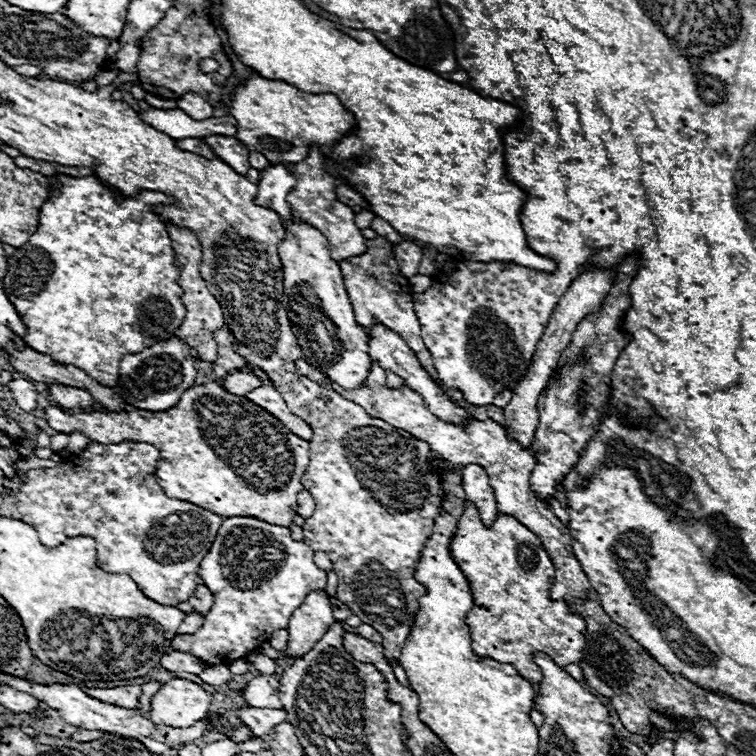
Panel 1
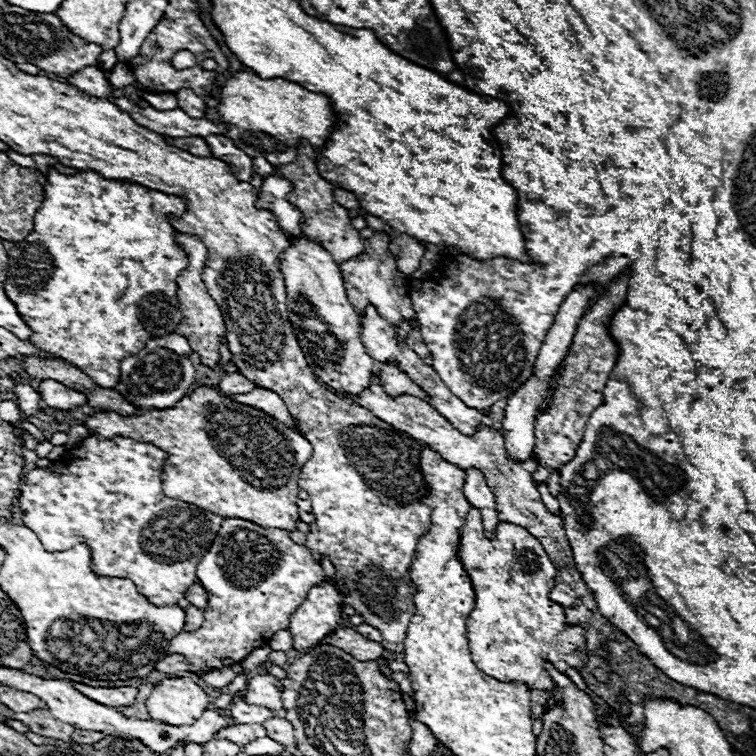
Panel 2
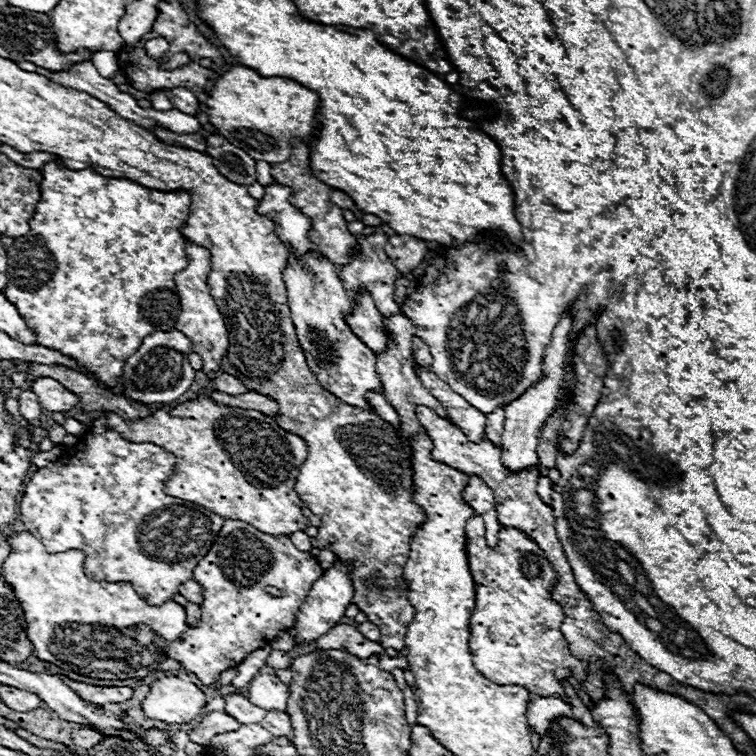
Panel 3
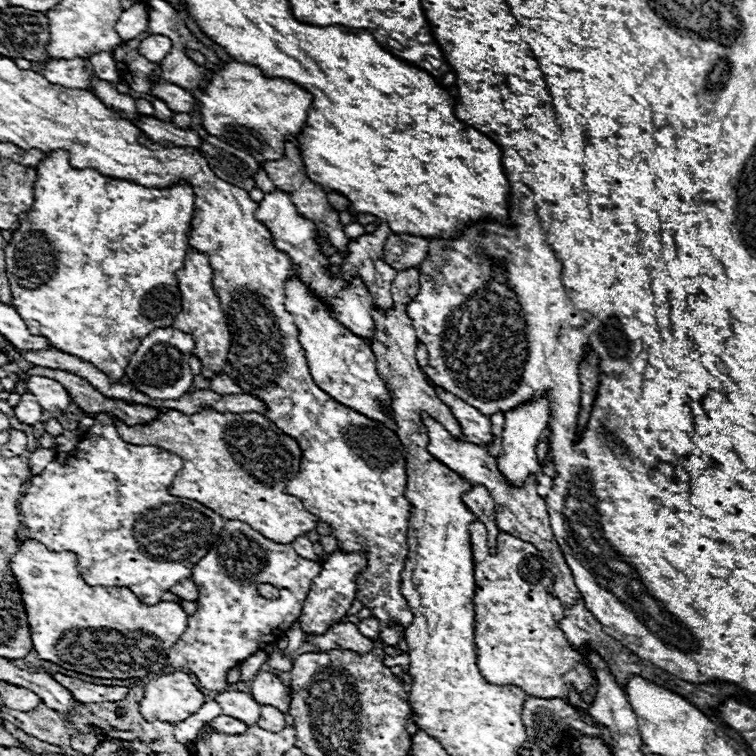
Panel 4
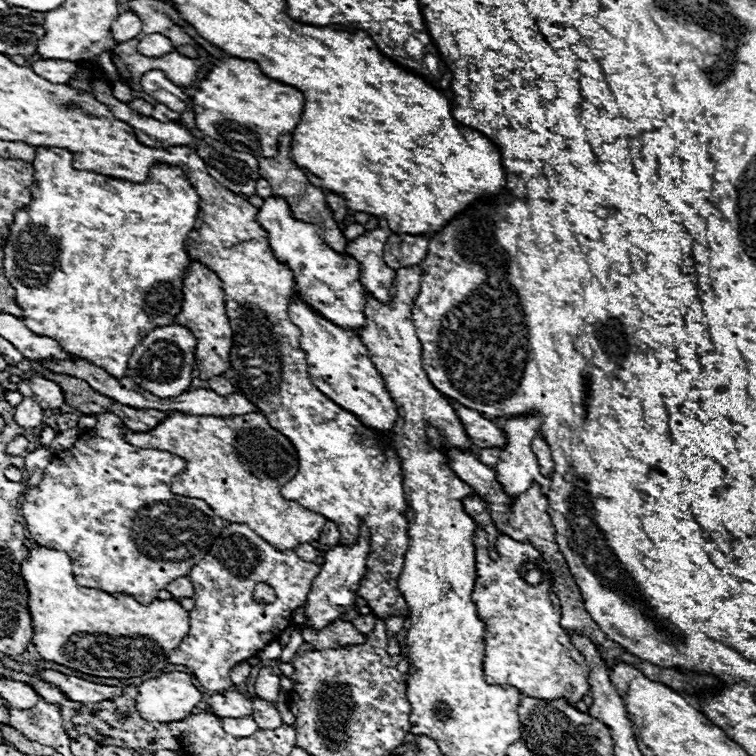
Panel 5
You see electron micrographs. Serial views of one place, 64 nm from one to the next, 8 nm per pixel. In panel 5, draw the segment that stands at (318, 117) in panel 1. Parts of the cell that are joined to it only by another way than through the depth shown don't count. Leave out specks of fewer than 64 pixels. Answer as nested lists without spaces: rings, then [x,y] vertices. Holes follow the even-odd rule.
[[[228,56],[220,58],[200,82],[200,90],[190,100],[190,108],[196,116],[196,128],[204,136],[230,144],[236,152],[242,150],[256,158],[272,158],[278,154],[278,136],[292,132],[300,122],[304,96],[288,84],[266,78],[254,62]]]

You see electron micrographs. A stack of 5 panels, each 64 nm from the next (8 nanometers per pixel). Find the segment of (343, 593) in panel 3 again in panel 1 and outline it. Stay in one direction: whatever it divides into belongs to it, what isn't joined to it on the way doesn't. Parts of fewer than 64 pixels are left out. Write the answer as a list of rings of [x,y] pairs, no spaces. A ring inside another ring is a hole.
[[[310,592],[300,608],[292,614],[288,624],[288,648],[290,656],[304,656],[310,648],[328,632],[328,628],[336,622],[332,602],[328,592]]]

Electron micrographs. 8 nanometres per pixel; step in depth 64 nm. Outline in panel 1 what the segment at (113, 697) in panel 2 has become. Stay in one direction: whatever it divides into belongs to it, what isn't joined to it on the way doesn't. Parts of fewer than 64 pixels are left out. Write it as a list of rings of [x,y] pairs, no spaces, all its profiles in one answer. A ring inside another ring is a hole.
[[[80,686],[88,696],[96,696],[96,700],[104,700],[106,704],[116,704],[120,708],[138,708],[140,686],[120,686],[120,688],[86,688]]]

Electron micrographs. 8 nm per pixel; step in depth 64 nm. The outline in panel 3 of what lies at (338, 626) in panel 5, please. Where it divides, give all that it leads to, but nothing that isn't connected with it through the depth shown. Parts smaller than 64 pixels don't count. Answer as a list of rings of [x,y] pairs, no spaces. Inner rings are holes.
[[[338,624],[336,628],[332,628],[332,632],[320,636],[320,640],[316,640],[316,646],[322,650],[346,650],[358,658],[368,658],[372,654],[384,654],[384,648],[378,642],[372,642],[368,638],[364,638],[356,626],[350,624]]]

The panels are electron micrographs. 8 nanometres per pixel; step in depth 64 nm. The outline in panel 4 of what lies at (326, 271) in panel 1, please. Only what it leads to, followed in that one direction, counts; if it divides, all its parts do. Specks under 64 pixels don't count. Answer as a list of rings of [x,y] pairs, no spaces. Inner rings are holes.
[[[290,276],[286,284],[286,310],[294,316],[294,324],[298,326],[298,340],[306,352],[310,376],[316,380],[316,384],[324,388],[328,396],[340,400],[340,404],[368,416],[370,420],[386,424],[390,420],[392,400],[382,378],[378,376],[376,358],[366,340],[344,328],[294,276]]]

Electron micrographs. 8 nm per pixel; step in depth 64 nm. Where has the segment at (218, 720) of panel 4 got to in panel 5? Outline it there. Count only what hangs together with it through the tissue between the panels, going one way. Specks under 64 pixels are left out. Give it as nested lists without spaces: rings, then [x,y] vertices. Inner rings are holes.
[[[246,716],[246,718],[224,718],[224,730],[236,738],[244,738],[244,736],[250,736],[252,732],[258,730],[256,722],[252,716]]]

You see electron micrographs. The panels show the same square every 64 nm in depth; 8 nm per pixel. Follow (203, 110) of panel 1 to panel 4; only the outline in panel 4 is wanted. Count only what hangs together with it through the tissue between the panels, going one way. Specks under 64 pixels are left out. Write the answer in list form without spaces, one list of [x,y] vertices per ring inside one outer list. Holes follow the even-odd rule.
[[[156,80],[156,84],[150,88],[150,94],[166,102],[172,112],[190,112],[194,106],[192,94],[184,88],[176,88],[176,84],[160,84],[160,80]]]

